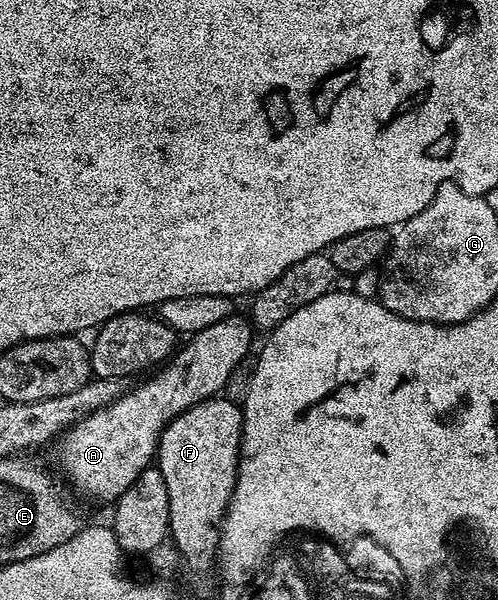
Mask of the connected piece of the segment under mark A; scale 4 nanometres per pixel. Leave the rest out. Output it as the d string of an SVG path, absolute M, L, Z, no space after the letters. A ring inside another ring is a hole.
M240 313L215 321L215 325L207 325L207 329L188 336L164 366L145 377L150 379L143 380L138 387L137 384L130 386L113 403L70 426L59 439L61 467L65 470L68 486L78 496L86 495L106 505L112 504L127 485L131 485L131 481L154 462L157 443L167 424L191 405L224 392L231 369L250 358L253 335L252 322Z

